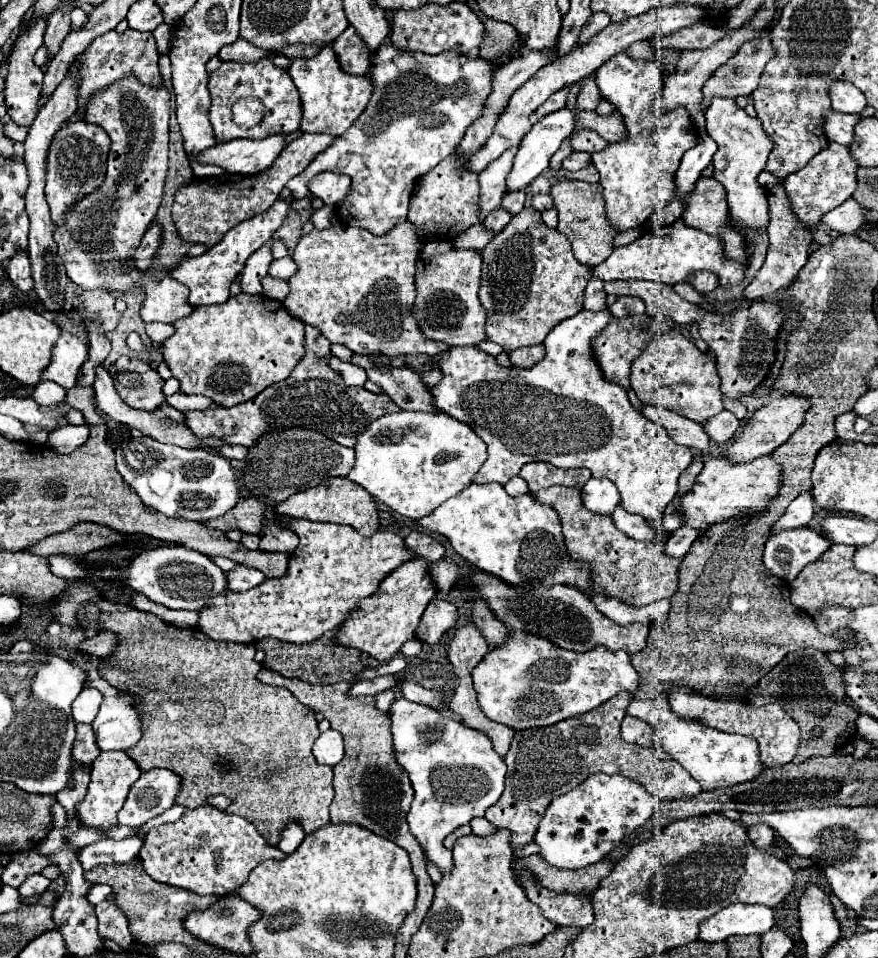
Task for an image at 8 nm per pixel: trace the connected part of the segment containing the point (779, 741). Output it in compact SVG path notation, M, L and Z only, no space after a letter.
M671 689L669 703L673 713L685 719L699 721L705 727L725 731L725 733L739 733L753 737L759 743L759 759L765 767L781 767L787 765L793 755L797 753L799 745L799 725L781 709L779 703L769 703L759 709L751 709L747 703L731 703L731 701L715 701L711 697L705 697L701 693L695 693L691 689Z

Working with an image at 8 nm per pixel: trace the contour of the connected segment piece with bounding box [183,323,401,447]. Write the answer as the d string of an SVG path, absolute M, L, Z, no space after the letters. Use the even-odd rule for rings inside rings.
M305 323L305 355L285 381L279 381L261 391L257 397L229 409L217 405L207 411L183 413L185 425L201 439L217 437L229 445L245 447L255 445L261 433L291 425L303 425L321 431L325 437L337 441L339 445L353 447L357 435L363 433L363 429L367 429L373 419L387 413L397 413L401 409L391 401L389 395L377 395L363 387L347 387L343 379L325 365L327 357L331 355L329 345L331 343L313 325Z

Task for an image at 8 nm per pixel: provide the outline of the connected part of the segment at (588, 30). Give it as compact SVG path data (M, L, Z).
M593 13L589 19L587 19L587 25L583 27L581 35L579 35L579 45L587 43L593 35L597 35L599 31L603 31L607 25L611 23L611 17L607 13Z

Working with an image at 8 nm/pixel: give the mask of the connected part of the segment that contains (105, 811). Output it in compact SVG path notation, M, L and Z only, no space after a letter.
M103 751L91 765L91 783L85 799L75 807L75 815L83 827L107 831L117 827L117 813L125 803L129 787L141 775L139 767L123 751Z

